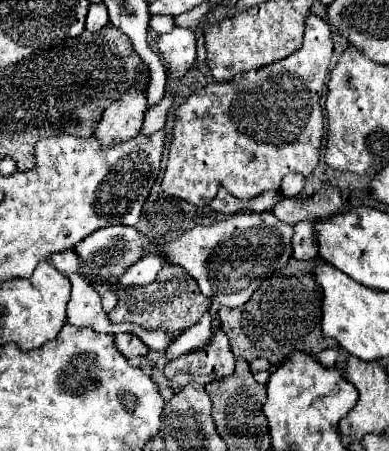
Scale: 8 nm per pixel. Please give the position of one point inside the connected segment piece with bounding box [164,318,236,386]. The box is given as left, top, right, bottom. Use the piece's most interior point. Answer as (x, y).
(214, 361)

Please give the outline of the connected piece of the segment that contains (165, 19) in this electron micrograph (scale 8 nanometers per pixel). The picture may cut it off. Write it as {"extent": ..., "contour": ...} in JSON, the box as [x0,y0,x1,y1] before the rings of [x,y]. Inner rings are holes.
{"extent":[150,14,174,34],"contour":[[[158,14],[158,16],[152,16],[150,18],[150,28],[158,34],[166,34],[170,32],[174,26],[174,16],[164,16],[164,14]]]}

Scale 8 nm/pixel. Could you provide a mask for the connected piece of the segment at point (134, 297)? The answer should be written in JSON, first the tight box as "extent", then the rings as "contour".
{"extent":[108,264,210,336],"contour":[[[166,264],[158,272],[152,284],[122,290],[118,298],[118,306],[108,316],[110,316],[110,322],[114,324],[130,322],[130,324],[142,326],[144,330],[166,330],[166,332],[170,330],[172,336],[178,336],[186,328],[194,326],[208,308],[210,308],[210,300],[208,296],[200,294],[194,278],[188,272],[184,272],[180,266]]]}

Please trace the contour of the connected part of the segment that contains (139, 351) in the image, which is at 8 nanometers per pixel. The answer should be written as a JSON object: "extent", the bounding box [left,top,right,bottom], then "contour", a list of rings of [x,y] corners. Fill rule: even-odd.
{"extent":[114,332,148,358],"contour":[[[130,332],[114,334],[114,346],[126,358],[138,358],[138,356],[144,356],[148,352],[148,348],[142,344],[142,340],[136,334],[130,334]]]}

